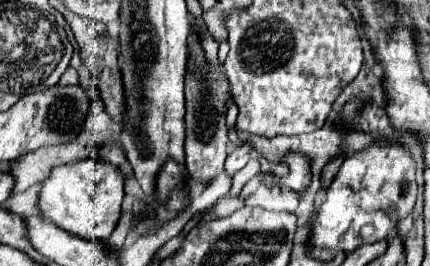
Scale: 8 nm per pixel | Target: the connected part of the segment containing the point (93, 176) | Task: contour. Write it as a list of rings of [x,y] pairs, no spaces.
[[[82,159],[54,167],[40,189],[40,209],[46,219],[80,239],[106,241],[120,219],[124,199],[124,175],[104,159]]]

